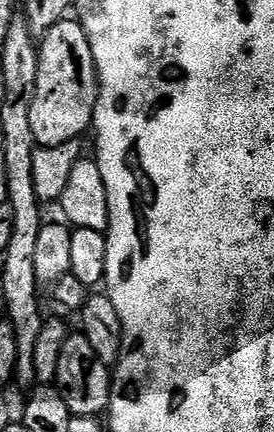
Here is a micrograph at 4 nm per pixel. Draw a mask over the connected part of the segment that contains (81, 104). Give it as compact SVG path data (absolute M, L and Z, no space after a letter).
M66 19L55 23L55 27L51 27L51 31L46 33L39 41L39 79L35 79L35 95L31 103L31 131L33 132L33 140L38 146L46 145L47 147L59 147L68 141L75 141L84 138L84 133L90 132L93 123L93 108L97 102L97 68L93 62L91 55L91 43L85 34L85 28L81 26L80 20Z

